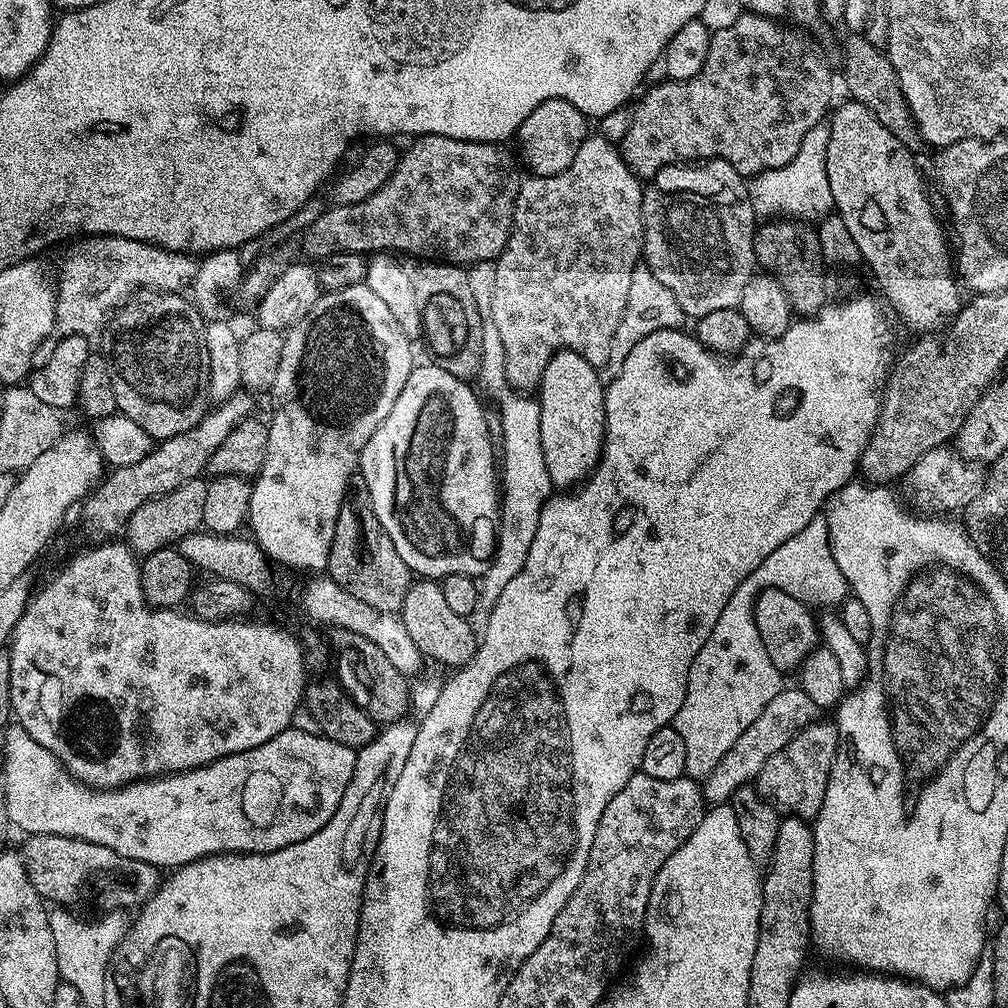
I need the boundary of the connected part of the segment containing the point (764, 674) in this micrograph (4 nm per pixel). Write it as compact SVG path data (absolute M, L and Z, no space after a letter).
M827 515L810 518L803 530L798 530L794 538L786 538L786 542L730 594L730 602L726 602L718 626L714 626L710 638L706 638L706 646L698 650L698 658L694 658L690 666L686 698L678 710L674 727L682 734L682 742L686 742L686 773L697 782L703 781L714 766L722 762L726 750L742 738L746 726L766 710L770 698L782 687L782 673L770 662L770 654L766 654L762 634L758 634L754 622L756 599L767 588L782 590L809 606L839 606L849 599L848 583L830 550Z

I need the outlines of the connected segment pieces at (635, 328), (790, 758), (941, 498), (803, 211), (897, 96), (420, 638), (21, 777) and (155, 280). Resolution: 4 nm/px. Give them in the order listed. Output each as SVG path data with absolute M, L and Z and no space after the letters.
M643 262L637 264L634 274L630 274L630 294L626 294L626 310L622 322L618 322L618 330L610 346L610 358L606 358L606 362L599 369L600 380L606 386L611 380L618 378L626 354L630 354L630 350L634 350L634 346L642 342L646 334L654 334L667 328L683 329L684 323L686 323L684 311L682 306L678 306L674 294L670 294L670 290L666 290L666 286L662 286L662 282L658 282L658 278L652 276L647 264Z
M817 722L806 726L785 748L778 750L778 754L774 754L764 763L760 775L754 781L755 787L781 813L799 816L801 820L809 822L815 821L826 798L826 786L839 741L840 735L835 723Z
M936 447L928 450L918 462L910 466L902 477L902 484L908 487L913 509L924 514L952 514L955 508L963 509L974 498L978 498L986 483L985 469L983 472L980 468L983 467L965 460L955 447Z
M827 123L814 126L802 142L798 154L786 166L771 168L751 177L748 197L760 218L795 218L800 222L817 222L833 211L830 178L826 178Z
M852 34L844 44L844 84L848 87L847 95L859 100L894 134L899 140L912 142L917 139L916 122L912 119L912 111L908 108L906 98L902 94L902 86L896 77L894 66L881 49L870 46L863 34Z
M432 578L413 579L406 590L406 598L398 613L406 634L410 634L418 646L421 657L437 660L445 664L448 670L459 670L474 658L478 647L478 632L472 629L472 620L462 614L454 614L446 606L446 597L442 595L439 583Z
M9 723L3 732L5 768L2 779L6 788L6 814L9 825L13 829L21 828L28 836L65 836L74 840L85 840L91 844L106 846L119 855L125 855L126 858L155 864L161 870L175 870L183 864L200 860L203 856L215 856L226 852L273 852L282 850L294 842L302 842L306 838L310 838L310 834L322 830L322 826L326 826L326 822L330 822L334 810L338 810L338 806L342 802L342 794L346 794L346 786L350 786L352 781L357 754L357 749L342 746L342 742L334 742L328 736L306 734L302 730L294 730L289 726L284 732L274 734L274 738L270 738L270 742L262 742L262 746L254 746L254 750L242 750L238 754L230 754L226 758L215 760L189 772L173 772L170 776L136 780L133 784L123 784L120 788L90 788L78 786L77 781L73 780L72 775L64 769L60 759L54 754L50 754L50 750L46 750L46 746L38 746L38 742L34 742L34 738L30 738L30 734L26 734L26 730L20 724Z
M85 236L72 246L60 264L60 281L57 279L54 284L57 337L95 337L95 332L107 325L110 313L127 304L137 290L183 293L191 285L198 267L195 255L167 252L156 244L143 244L134 238Z

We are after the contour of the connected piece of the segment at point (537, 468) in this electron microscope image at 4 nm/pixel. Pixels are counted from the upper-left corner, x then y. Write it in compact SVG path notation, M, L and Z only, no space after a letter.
M496 260L478 261L467 269L468 292L474 294L474 303L478 305L478 319L482 321L482 362L478 383L484 387L483 395L496 396L495 415L500 418L498 433L498 456L502 467L502 497L500 500L500 527L496 533L496 551L492 553L492 561L483 576L479 577L480 603L485 609L492 609L494 602L506 590L510 578L522 570L526 562L526 554L530 554L530 542L534 542L534 533L538 530L538 518L542 514L542 506L553 495L554 489L550 482L550 474L546 474L546 457L542 455L542 438L540 437L540 402L535 395L512 387L508 383L506 362L502 350L502 337L498 334L498 326L494 326L494 314L490 314L490 298L494 292L494 274Z

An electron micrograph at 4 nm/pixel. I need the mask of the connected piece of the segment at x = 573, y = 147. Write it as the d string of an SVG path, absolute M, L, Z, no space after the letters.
M547 99L530 112L516 135L520 154L531 175L553 177L566 170L577 156L578 147L590 134L588 118L565 99Z

